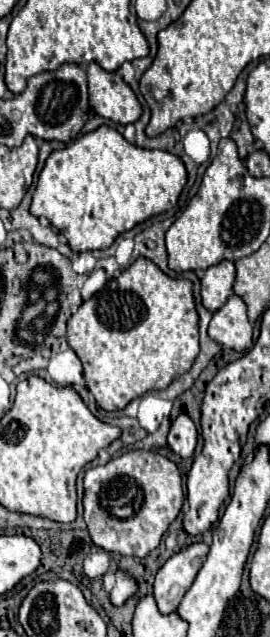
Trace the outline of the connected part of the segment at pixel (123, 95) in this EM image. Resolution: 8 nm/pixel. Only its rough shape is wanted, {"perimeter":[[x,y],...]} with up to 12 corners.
{"perimeter":[[88,65],[92,109],[136,123],[142,107],[124,79]]}

